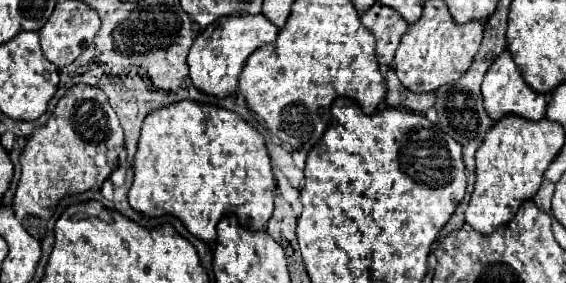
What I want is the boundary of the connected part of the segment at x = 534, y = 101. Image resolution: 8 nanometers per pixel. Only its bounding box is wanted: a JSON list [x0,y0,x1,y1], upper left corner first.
[482,50,546,120]

